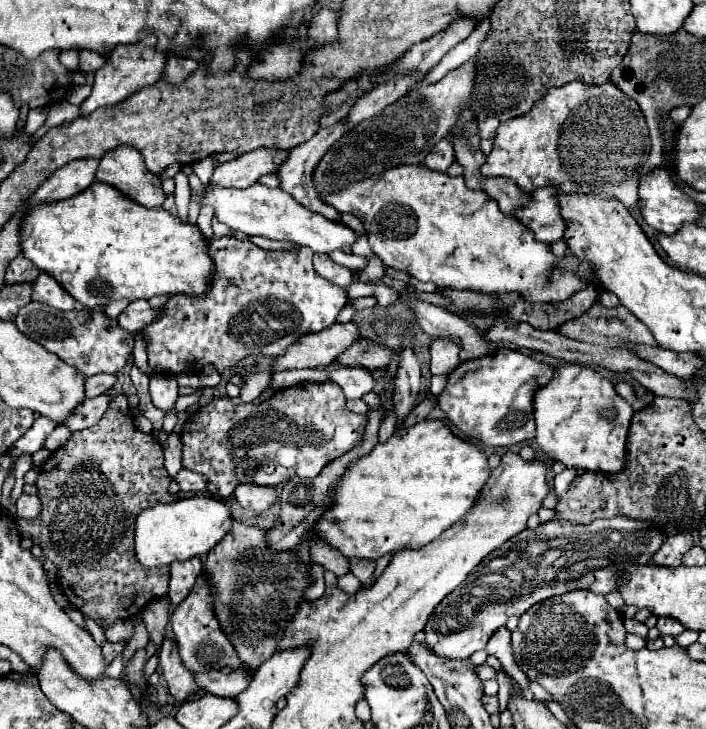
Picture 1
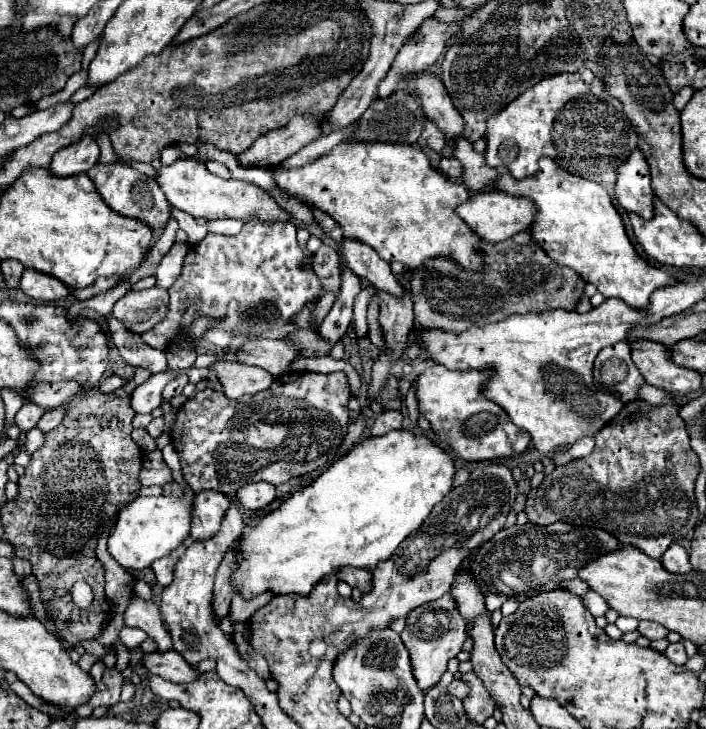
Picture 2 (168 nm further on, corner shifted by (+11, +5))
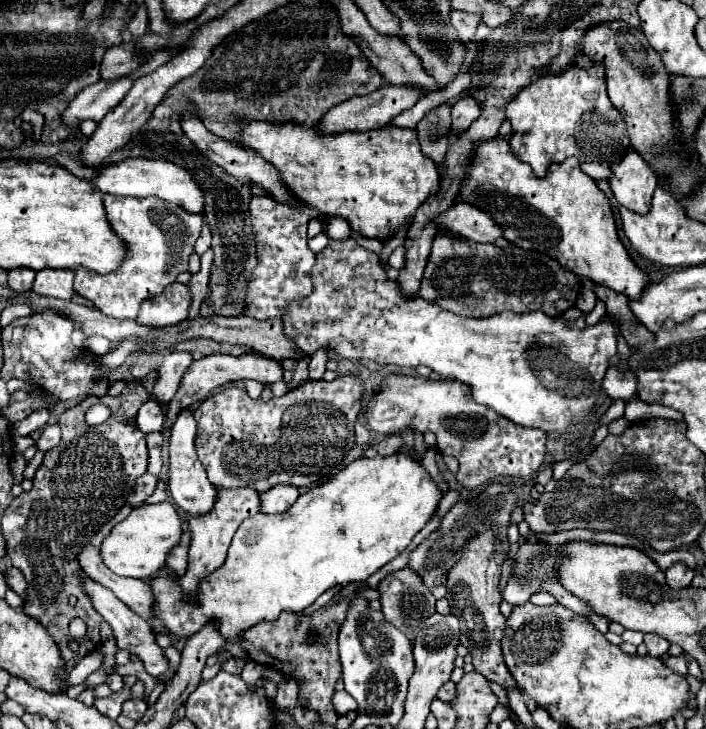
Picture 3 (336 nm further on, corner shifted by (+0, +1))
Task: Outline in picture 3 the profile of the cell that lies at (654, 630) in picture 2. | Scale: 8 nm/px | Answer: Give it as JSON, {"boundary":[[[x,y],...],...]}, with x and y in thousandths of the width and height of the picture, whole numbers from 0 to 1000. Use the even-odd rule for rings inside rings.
{"boundary":[[[914,870],[914,883],[916,883],[916,889],[919,889],[919,897],[925,897],[925,900],[939,900],[945,892],[948,892],[948,878],[942,878],[939,872],[933,872],[933,870]]]}

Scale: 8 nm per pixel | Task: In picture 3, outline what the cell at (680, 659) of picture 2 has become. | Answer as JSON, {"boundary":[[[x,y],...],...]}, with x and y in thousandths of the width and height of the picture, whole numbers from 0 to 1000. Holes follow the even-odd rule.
{"boundary":[[[965,897],[965,900],[948,900],[942,905],[942,914],[948,914],[950,919],[956,919],[959,925],[973,925],[973,900]]]}

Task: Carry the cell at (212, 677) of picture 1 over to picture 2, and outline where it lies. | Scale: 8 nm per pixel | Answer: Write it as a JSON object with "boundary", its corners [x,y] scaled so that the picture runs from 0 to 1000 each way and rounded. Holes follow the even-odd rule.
{"boundary":[[[246,889],[235,892],[235,894],[204,897],[201,911],[212,925],[221,925],[221,927],[249,936],[249,938],[280,930],[280,919],[266,914],[266,908],[261,908],[261,903]]]}

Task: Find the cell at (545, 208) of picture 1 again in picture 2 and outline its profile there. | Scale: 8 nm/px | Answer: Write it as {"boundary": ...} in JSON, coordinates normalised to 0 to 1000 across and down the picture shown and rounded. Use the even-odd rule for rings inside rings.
{"boundary":[[[680,263],[680,266],[669,266],[657,280],[652,280],[646,285],[646,294],[663,307],[663,313],[680,324],[688,332],[711,332],[720,329],[722,324],[728,324],[731,318],[739,318],[751,310],[759,288],[754,283],[754,277],[748,277],[745,272],[728,272],[728,269],[717,269],[711,263]]]}

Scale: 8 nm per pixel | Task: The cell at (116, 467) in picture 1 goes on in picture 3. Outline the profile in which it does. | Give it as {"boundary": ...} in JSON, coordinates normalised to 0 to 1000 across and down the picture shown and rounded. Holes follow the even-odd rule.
{"boundary":[[[188,521],[169,543],[123,543],[109,557],[92,562],[84,573],[89,590],[84,612],[64,620],[61,636],[47,653],[47,669],[38,678],[21,683],[4,705],[4,738],[10,743],[10,765],[27,779],[41,801],[35,842],[58,853],[86,889],[89,905],[101,905],[106,894],[98,889],[103,881],[95,867],[98,853],[112,845],[120,850],[126,872],[112,881],[112,897],[135,892],[140,883],[140,848],[137,837],[118,809],[112,809],[112,754],[120,743],[129,743],[132,733],[180,689],[186,667],[208,647],[208,612],[205,595],[194,587],[194,562],[211,549],[211,538],[203,524]],[[132,554],[149,554],[157,562],[154,576],[140,584],[120,579],[120,565]],[[98,818],[109,818],[109,829],[98,829]]]}

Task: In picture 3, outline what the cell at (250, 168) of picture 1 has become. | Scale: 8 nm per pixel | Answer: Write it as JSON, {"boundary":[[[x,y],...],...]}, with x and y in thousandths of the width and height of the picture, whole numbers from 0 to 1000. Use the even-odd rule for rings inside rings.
{"boundary":[[[542,115],[537,123],[508,132],[508,134],[494,134],[492,140],[477,143],[475,148],[466,151],[463,159],[458,159],[452,165],[452,170],[446,173],[455,184],[483,184],[483,181],[506,181],[506,178],[525,178],[525,176],[540,176],[545,170],[551,170],[562,156],[568,156],[571,151],[579,151],[582,145],[588,145],[588,140],[596,134],[599,129],[591,121],[576,121],[576,118],[554,118],[554,115]]]}

